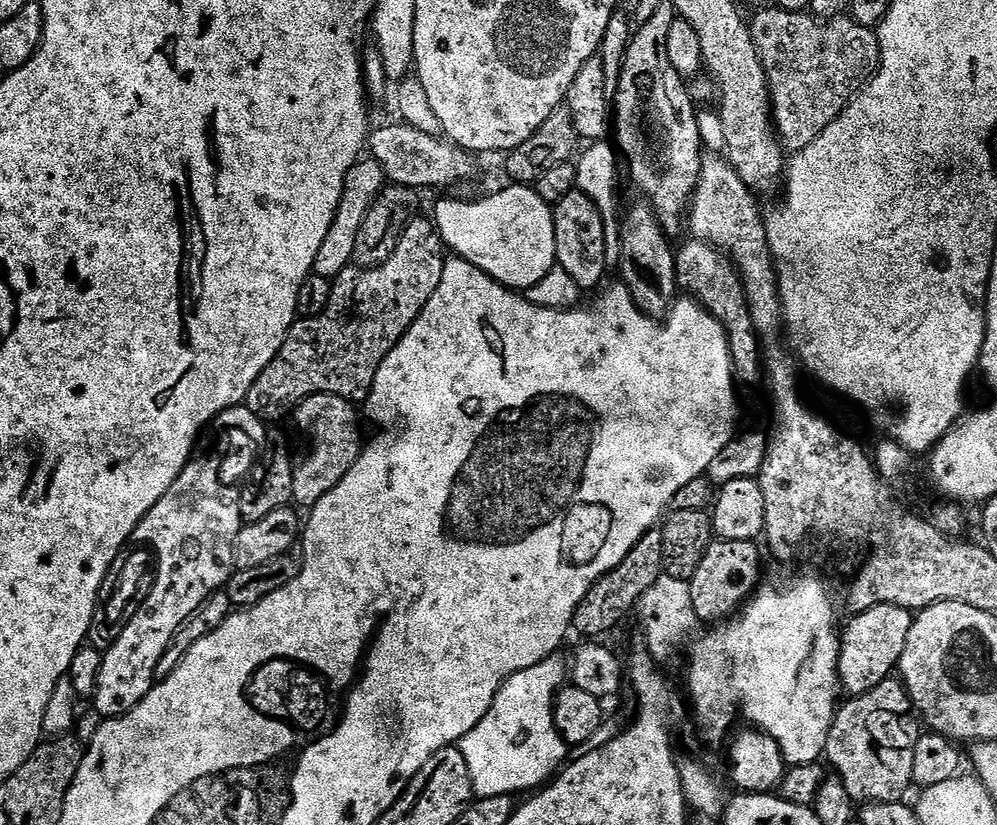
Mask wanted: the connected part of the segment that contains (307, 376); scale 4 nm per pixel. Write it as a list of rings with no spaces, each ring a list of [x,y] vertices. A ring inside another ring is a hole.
[[[417,218],[404,226],[402,238],[396,243],[394,254],[390,254],[385,264],[377,268],[349,266],[342,270],[342,274],[338,274],[332,281],[330,302],[322,314],[297,319],[286,334],[286,342],[282,342],[282,350],[278,350],[274,362],[270,362],[270,366],[258,374],[258,382],[254,382],[248,391],[246,406],[258,414],[258,418],[273,422],[283,416],[291,417],[303,400],[318,394],[340,396],[353,402],[367,401],[382,362],[390,350],[398,346],[426,302],[430,302],[434,290],[438,290],[438,282],[442,282],[446,247],[435,223],[431,219],[424,219]]]

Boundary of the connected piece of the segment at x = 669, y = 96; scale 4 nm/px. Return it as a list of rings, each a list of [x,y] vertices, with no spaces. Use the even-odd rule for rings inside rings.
[[[671,2],[658,6],[654,16],[641,23],[636,37],[628,44],[624,65],[620,68],[620,81],[614,84],[614,136],[619,155],[628,163],[628,176],[632,184],[641,192],[643,199],[651,205],[669,233],[675,234],[680,228],[680,219],[685,219],[696,188],[700,184],[700,171],[704,166],[706,149],[700,140],[698,108],[692,105],[685,77],[674,68],[674,62],[667,53],[666,42],[670,38],[670,26],[678,19],[676,7]]]

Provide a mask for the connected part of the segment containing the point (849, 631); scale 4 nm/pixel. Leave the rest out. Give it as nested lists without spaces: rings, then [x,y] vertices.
[[[897,604],[874,606],[865,612],[855,613],[848,625],[843,625],[840,637],[840,687],[849,697],[861,696],[883,680],[889,679],[899,669],[906,638],[914,619],[911,608]]]

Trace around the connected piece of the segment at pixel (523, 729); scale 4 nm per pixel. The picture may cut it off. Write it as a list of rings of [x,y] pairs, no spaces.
[[[559,655],[547,656],[542,662],[514,674],[498,690],[490,710],[486,710],[486,718],[482,718],[482,722],[478,722],[470,734],[461,738],[458,747],[462,758],[466,758],[466,770],[470,770],[472,790],[477,797],[513,797],[516,792],[531,793],[547,785],[569,759],[570,746],[556,725],[556,693],[565,687],[570,676],[569,665],[565,661],[563,664],[560,659]]]

